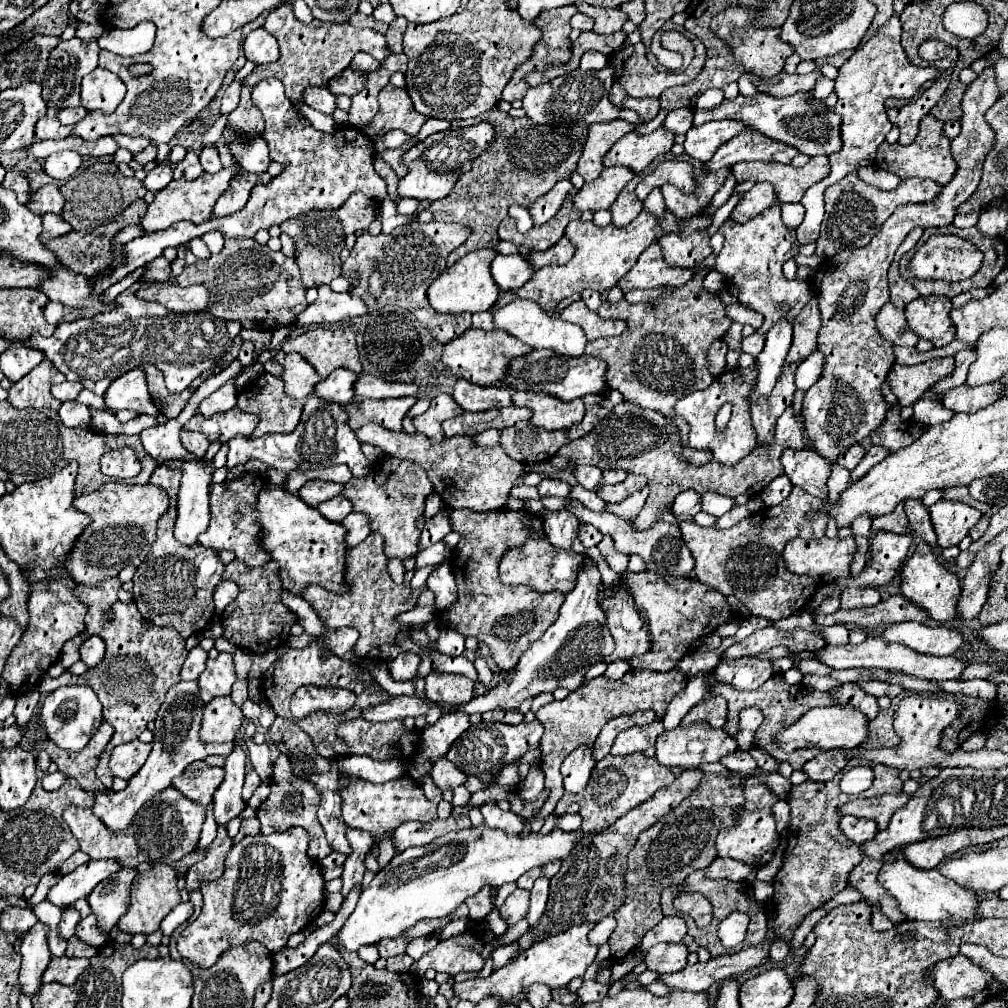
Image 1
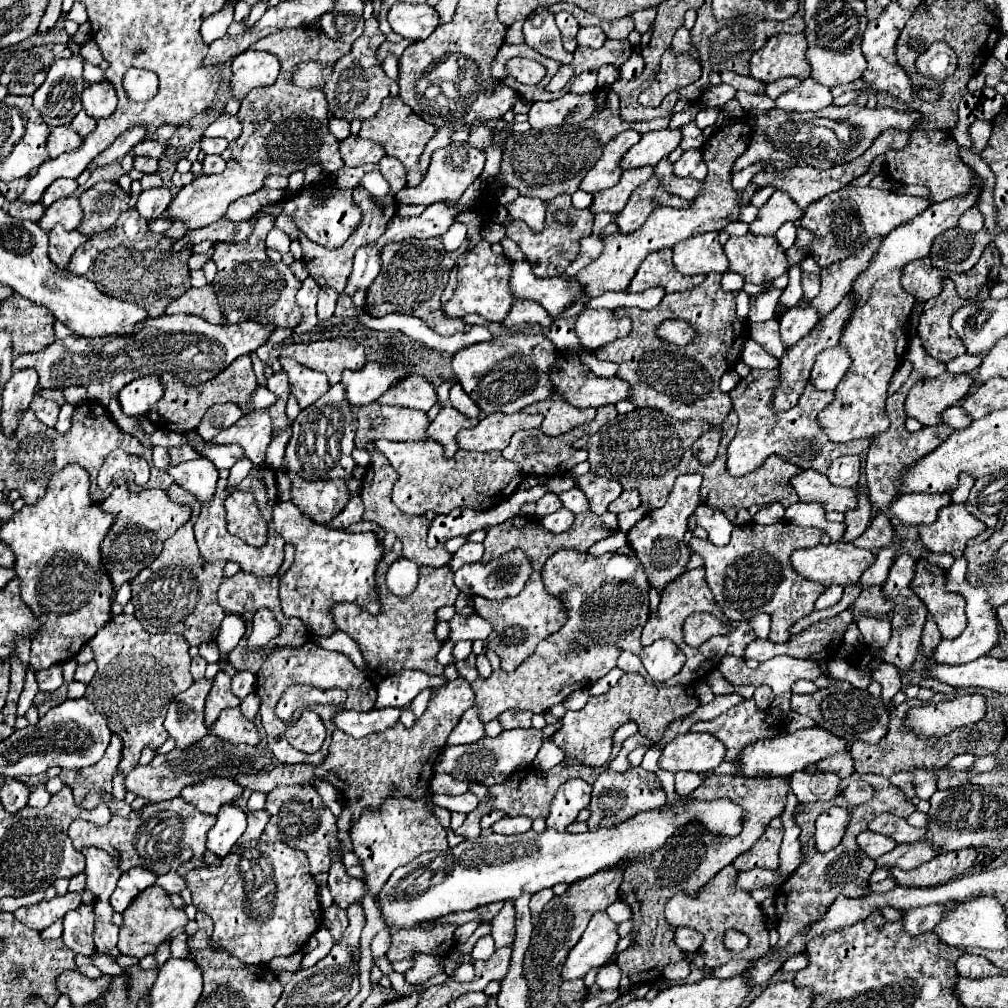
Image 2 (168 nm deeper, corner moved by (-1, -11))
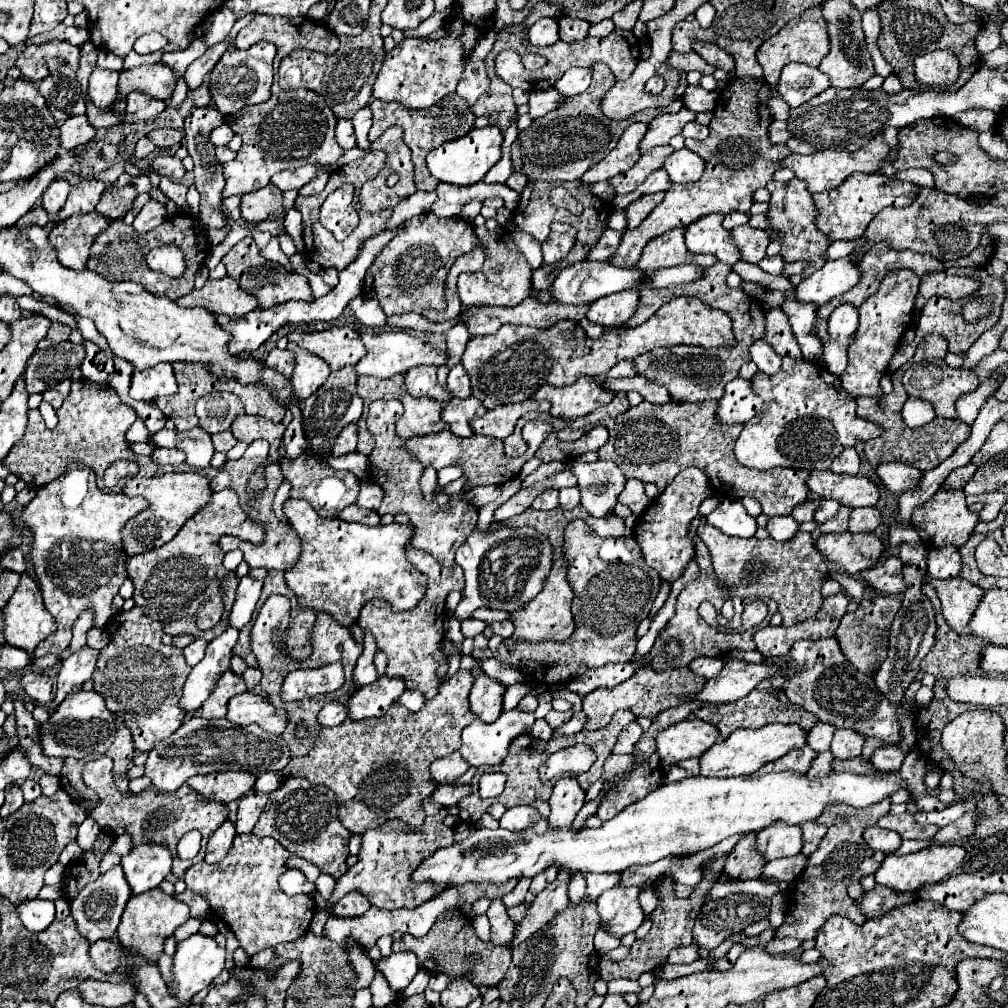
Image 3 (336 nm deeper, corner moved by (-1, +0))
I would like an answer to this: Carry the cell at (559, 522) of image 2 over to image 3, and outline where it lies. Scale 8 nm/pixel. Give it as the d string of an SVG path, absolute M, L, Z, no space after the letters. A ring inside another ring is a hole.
M571 486L571 488L561 488L559 490L559 506L563 510L573 510L573 506L579 506L579 486Z

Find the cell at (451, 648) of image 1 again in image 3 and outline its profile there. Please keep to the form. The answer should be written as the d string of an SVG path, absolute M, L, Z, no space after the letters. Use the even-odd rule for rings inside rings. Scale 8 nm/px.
M463 620L461 622L461 632L463 632L463 636L465 638L475 638L477 634L481 634L483 630L487 628L487 624L485 622L481 622L481 620Z

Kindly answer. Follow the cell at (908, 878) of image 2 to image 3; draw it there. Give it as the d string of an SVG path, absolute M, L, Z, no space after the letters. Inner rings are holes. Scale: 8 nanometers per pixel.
M931 846L907 856L887 854L881 868L875 872L875 882L899 892L915 892L925 884L937 884L945 880L965 858L965 850L961 846Z

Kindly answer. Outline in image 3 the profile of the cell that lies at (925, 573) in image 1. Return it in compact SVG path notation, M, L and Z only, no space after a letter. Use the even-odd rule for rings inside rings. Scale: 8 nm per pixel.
M963 578L931 580L931 584L937 590L947 624L959 634L971 634L969 620L973 618L977 602L981 602L985 594L983 588Z

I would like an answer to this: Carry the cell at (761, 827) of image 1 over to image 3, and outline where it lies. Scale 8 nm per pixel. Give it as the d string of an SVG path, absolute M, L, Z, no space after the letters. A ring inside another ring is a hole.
M775 822L773 826L757 832L757 850L769 858L785 858L795 856L803 848L803 834L799 826L785 826L783 822Z

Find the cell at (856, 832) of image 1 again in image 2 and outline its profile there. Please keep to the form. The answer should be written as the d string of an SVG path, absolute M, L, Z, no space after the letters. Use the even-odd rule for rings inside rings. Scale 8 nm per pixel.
M863 831L857 835L857 845L861 847L863 853L867 853L871 859L877 859L885 853L889 853L891 849L897 847L897 843L885 835L873 833L873 831Z

